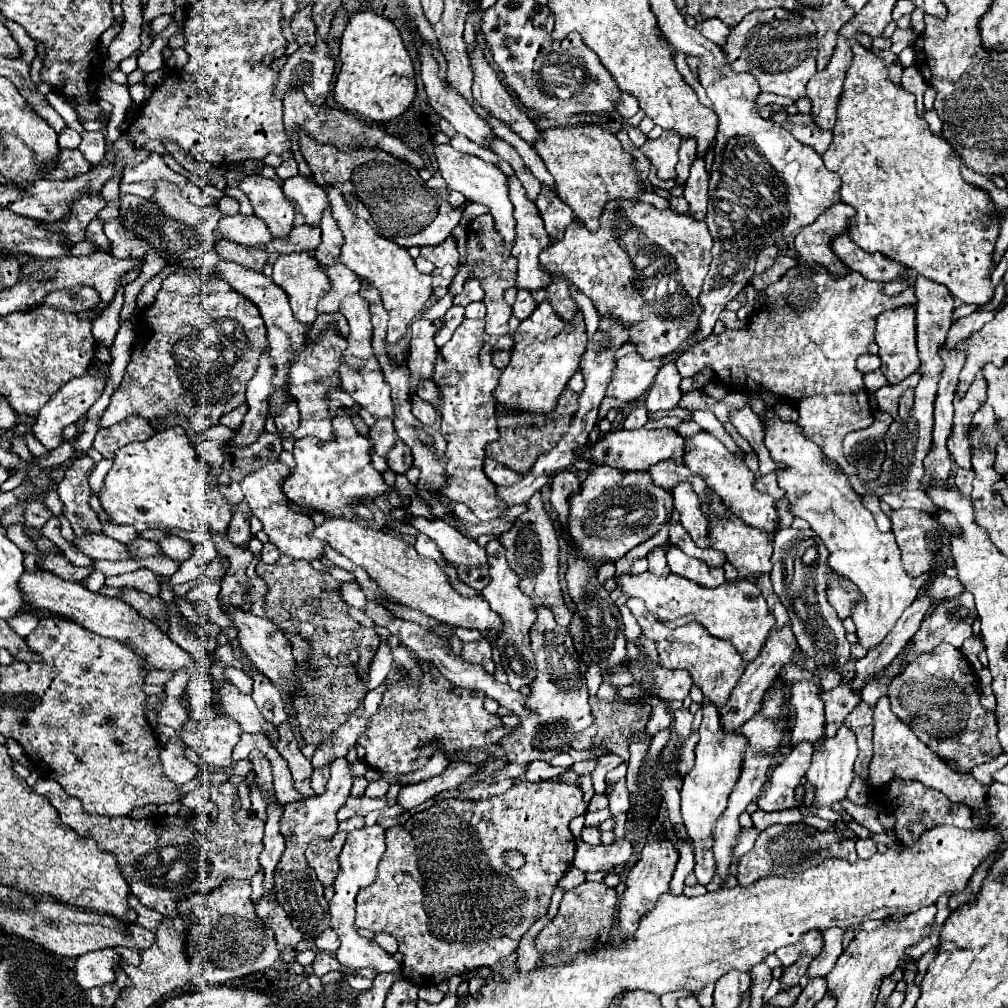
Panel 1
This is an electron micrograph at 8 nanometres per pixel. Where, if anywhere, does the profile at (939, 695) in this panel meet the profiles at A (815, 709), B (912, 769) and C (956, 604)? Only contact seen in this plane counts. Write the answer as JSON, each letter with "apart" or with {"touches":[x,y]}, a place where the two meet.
{"A":"apart","B":{"touches":[912,730]},"C":{"touches":[934,648]}}

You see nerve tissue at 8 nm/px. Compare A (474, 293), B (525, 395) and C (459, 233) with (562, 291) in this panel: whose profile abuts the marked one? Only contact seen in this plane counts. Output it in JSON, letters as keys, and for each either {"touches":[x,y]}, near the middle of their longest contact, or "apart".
{"A":"apart","B":{"touches":[559,314]},"C":"apart"}

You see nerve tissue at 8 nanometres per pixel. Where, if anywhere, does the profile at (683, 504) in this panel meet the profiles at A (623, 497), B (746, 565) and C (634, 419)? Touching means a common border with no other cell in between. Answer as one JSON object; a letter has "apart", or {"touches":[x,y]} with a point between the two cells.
{"A":{"touches":[673,499]},"B":{"touches":[709,524]},"C":"apart"}

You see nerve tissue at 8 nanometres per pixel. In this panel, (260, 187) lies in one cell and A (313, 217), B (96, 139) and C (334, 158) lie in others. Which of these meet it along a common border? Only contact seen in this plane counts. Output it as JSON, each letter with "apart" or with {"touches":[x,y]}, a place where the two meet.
{"A":{"touches":[287,197]},"B":"apart","C":"apart"}

